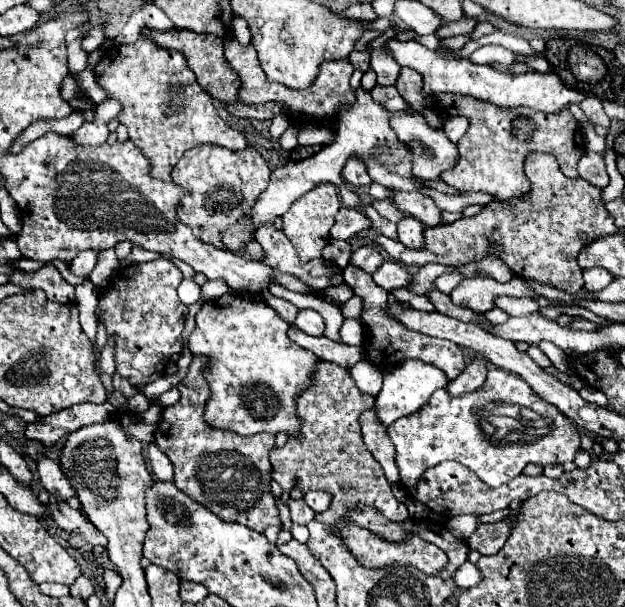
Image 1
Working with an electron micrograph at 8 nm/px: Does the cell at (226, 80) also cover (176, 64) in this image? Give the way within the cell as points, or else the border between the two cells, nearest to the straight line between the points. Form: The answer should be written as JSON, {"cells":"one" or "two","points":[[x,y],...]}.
{"cells":"two","points":[[157,45],[159,48],[182,52],[187,59],[189,68],[195,73],[198,83],[205,92],[209,93],[209,96],[214,98],[216,103]]}

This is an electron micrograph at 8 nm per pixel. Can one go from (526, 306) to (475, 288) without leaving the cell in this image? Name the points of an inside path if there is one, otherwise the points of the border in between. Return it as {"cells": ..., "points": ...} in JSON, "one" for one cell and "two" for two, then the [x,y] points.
{"cells":"two","points":[[496,307],[495,300],[497,298],[508,296],[535,298],[540,308]]}

